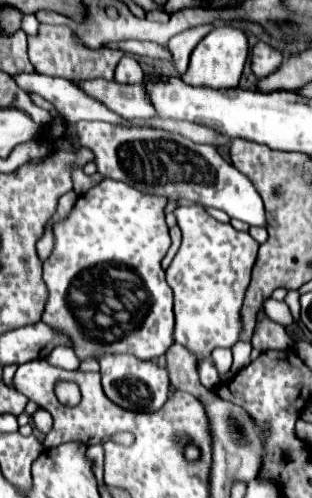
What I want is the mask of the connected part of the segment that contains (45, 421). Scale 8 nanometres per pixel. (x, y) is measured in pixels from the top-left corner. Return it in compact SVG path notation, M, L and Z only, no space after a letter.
M38 409L34 415L32 415L32 421L34 421L34 427L38 431L42 431L44 435L52 431L52 415L46 411L46 409Z

